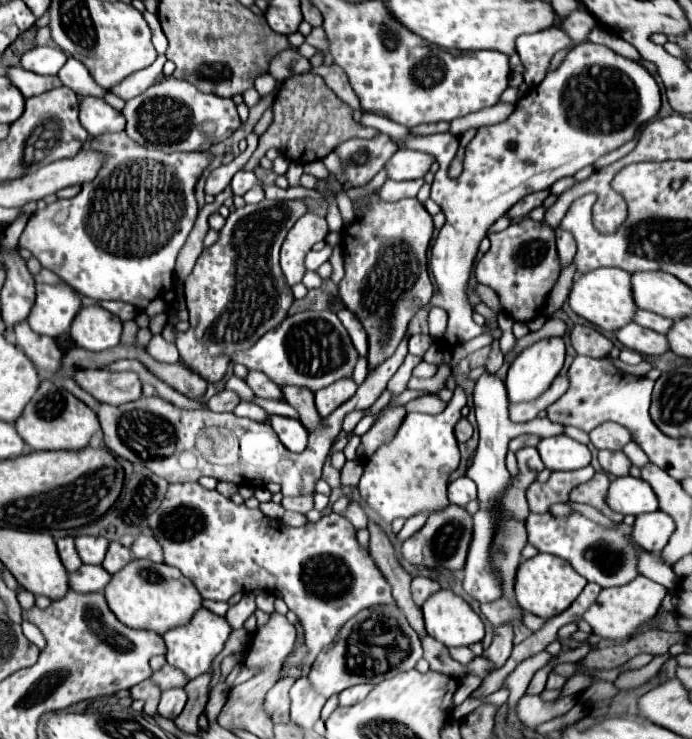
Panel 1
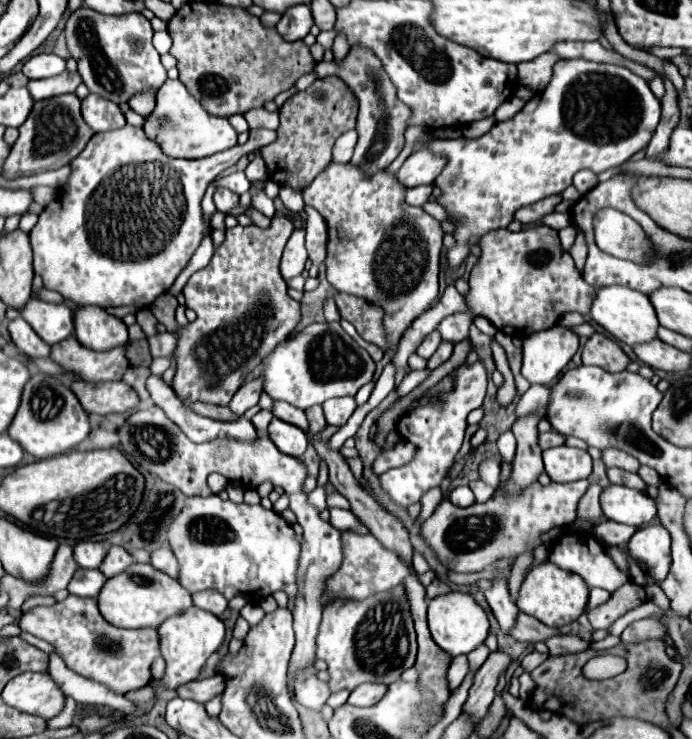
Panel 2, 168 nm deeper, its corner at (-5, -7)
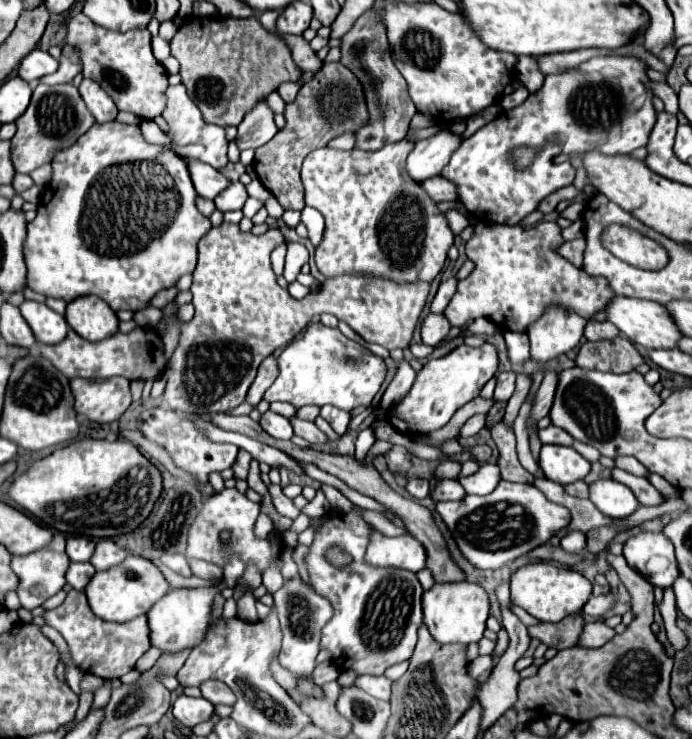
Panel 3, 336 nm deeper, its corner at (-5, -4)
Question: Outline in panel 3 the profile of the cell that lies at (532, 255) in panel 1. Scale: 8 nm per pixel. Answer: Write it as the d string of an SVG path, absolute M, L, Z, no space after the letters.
M540 222L530 228L474 224L474 236L466 242L466 256L474 262L474 270L466 280L458 282L458 290L444 312L450 326L462 328L482 316L502 330L526 332L550 306L574 310L586 320L604 310L612 298L608 282L588 276L562 258L558 254L562 242L556 222Z

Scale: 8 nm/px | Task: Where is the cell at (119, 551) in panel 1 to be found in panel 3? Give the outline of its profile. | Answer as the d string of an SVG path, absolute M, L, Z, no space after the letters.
M102 538L96 544L96 550L94 550L90 562L92 562L92 566L96 570L108 570L112 566L118 566L126 556L128 556L126 550L120 548L114 540L111 538Z

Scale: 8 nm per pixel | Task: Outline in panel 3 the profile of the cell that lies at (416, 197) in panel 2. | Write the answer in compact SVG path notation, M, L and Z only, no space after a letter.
M434 176L434 178L428 178L420 184L424 188L424 192L434 200L434 202L442 202L442 200L456 200L458 194L456 194L456 188L452 182L444 180L442 176Z

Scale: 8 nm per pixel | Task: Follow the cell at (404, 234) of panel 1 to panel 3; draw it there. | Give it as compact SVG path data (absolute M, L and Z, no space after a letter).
M412 142L388 144L376 152L364 150L332 150L320 148L306 156L302 166L302 182L306 188L306 204L316 208L324 220L326 230L320 246L316 248L316 266L326 278L360 274L392 280L396 284L432 282L444 268L448 248L454 244L454 232L448 228L444 214L436 208L436 202L424 194L418 182L406 174L406 156L414 148Z

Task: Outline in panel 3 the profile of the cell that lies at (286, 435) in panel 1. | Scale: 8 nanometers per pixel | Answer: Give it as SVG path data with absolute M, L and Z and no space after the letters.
M268 410L266 414L262 414L260 426L262 426L270 436L280 438L280 440L290 440L290 438L294 436L294 430L292 430L288 418L284 418L284 416L280 416L280 414L272 412L272 410Z

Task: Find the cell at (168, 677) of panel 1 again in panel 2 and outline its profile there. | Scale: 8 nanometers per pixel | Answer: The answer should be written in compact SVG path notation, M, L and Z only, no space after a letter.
M220 675L202 679L202 681L190 681L184 687L178 689L178 695L182 699L192 699L198 703L206 703L214 697L218 697L224 691L224 679Z

